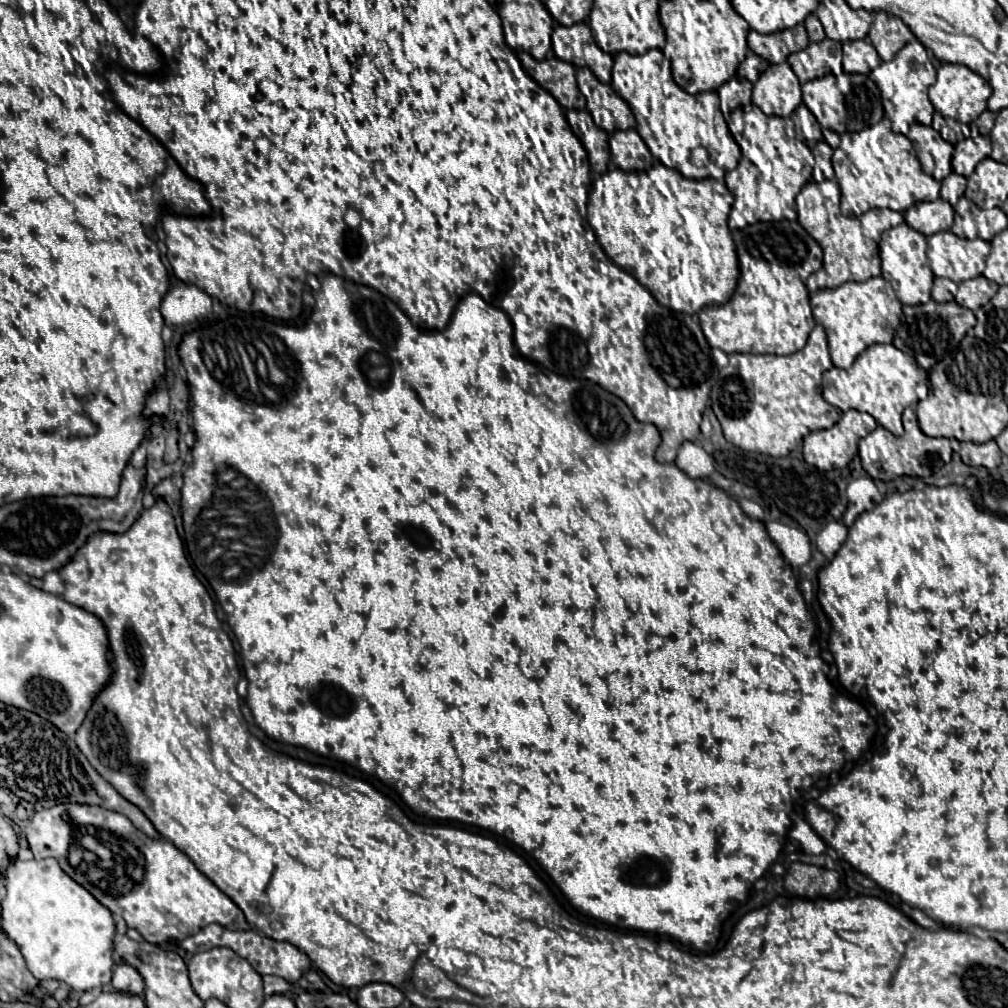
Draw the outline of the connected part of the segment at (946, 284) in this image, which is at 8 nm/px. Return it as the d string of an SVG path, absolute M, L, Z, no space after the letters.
M935 277L935 283L933 283L933 291L931 291L931 297L935 301L953 301L955 299L955 293L957 293L957 285L951 281L951 279L941 279L941 277Z

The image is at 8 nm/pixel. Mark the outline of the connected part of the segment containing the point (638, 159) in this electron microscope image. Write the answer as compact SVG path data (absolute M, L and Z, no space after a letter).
M635 129L615 131L609 137L611 161L621 171L647 171L653 167L653 157Z

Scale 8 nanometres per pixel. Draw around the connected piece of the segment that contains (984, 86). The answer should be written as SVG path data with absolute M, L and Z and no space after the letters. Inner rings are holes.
M943 63L937 69L937 83L929 87L929 99L933 107L941 111L941 115L957 119L959 123L965 123L965 125L975 121L987 109L989 95L991 95L991 87L981 75L973 73L965 65L951 65L951 63Z

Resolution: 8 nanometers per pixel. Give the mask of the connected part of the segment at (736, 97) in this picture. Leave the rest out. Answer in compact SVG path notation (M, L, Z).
M733 77L717 90L724 118L728 118L737 107L751 104L752 88L753 84L747 79Z

